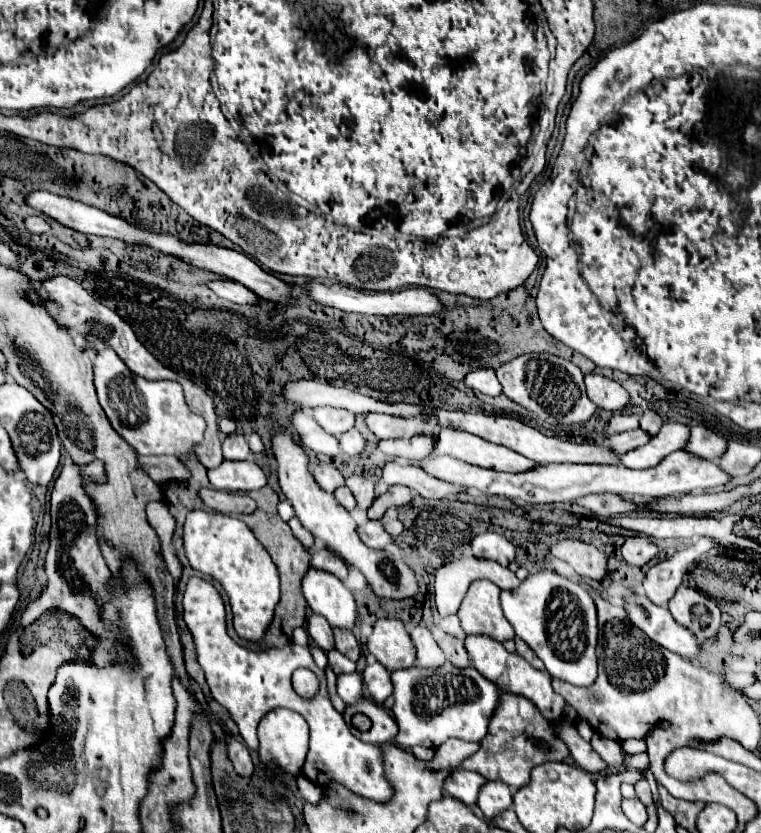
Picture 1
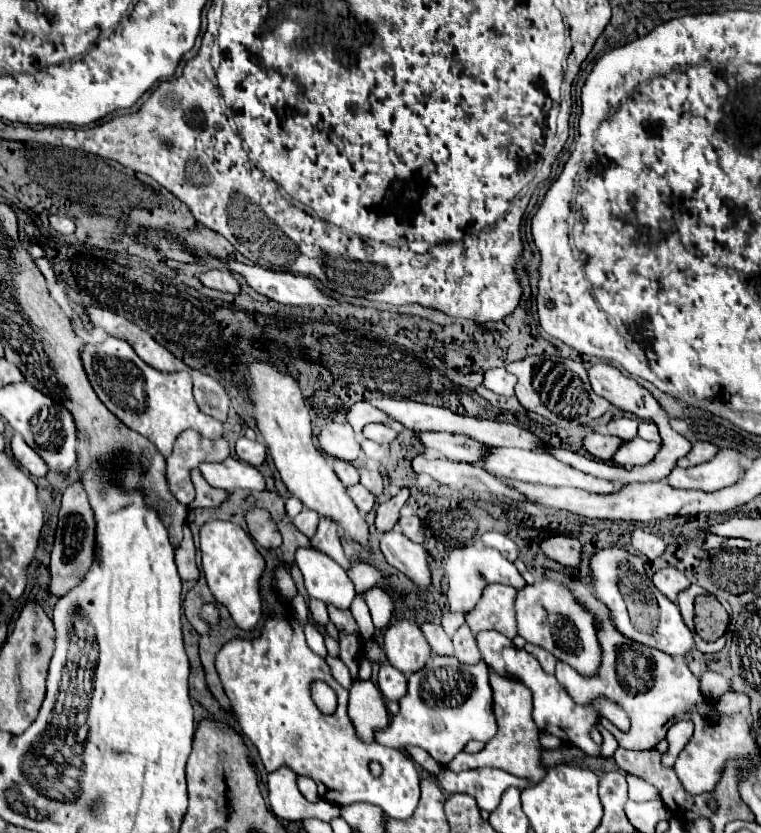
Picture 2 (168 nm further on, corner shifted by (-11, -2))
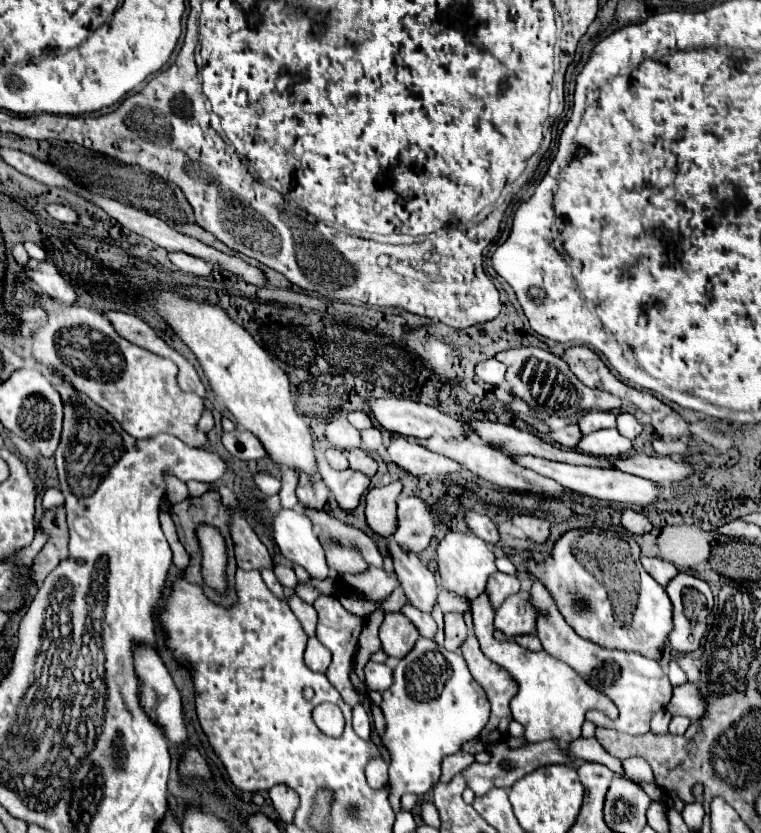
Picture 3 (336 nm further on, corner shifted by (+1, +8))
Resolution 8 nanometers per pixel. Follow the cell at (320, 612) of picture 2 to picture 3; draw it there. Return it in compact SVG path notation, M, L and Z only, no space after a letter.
M276 564L274 566L274 574L276 574L276 578L278 578L278 582L282 584L282 586L286 586L286 588L296 588L296 582L298 582L298 578L296 578L296 574L294 574L294 570L290 568L290 566L286 566L286 564Z

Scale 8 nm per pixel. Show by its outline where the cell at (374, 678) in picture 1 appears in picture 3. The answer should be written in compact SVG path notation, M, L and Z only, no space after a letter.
M370 660L364 666L364 676L366 676L366 686L370 690L384 692L392 684L392 670L386 664L378 664Z

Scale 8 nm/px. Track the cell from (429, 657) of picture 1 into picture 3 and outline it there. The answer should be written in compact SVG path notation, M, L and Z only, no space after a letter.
M404 604L402 610L400 610L406 618L410 618L410 622L418 628L418 632L424 636L424 638L434 638L436 634L436 622L430 614L424 614L420 612L416 606L412 604Z

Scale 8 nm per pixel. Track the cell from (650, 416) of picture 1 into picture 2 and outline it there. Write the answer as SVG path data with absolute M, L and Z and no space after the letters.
M642 422L638 428L638 436L644 440L652 440L652 442L662 442L660 434L658 434L658 426L654 422Z

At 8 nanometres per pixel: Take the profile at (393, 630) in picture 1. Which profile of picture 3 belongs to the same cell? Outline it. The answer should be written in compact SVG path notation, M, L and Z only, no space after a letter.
M390 612L384 616L384 622L380 626L380 640L382 640L382 650L390 658L400 660L414 648L418 638L420 634L416 626L402 612Z

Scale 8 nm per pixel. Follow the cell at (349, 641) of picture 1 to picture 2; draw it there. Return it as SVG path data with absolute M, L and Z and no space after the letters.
M328 606L328 614L330 614L330 620L334 622L334 626L338 628L338 632L342 634L354 634L354 636L360 636L360 630L358 630L358 624L352 616L350 610L334 610L334 606Z

